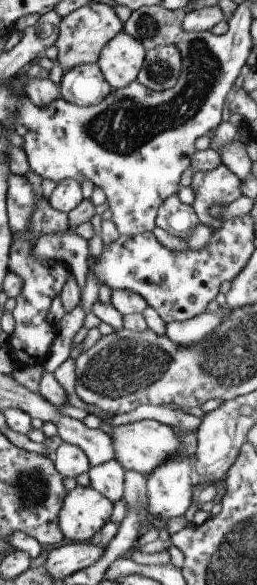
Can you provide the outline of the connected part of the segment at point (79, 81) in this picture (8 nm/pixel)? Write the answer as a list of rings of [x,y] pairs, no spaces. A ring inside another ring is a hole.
[[[97,63],[67,70],[59,86],[59,94],[66,102],[80,107],[95,105],[106,100],[110,92],[112,92],[111,86]]]

